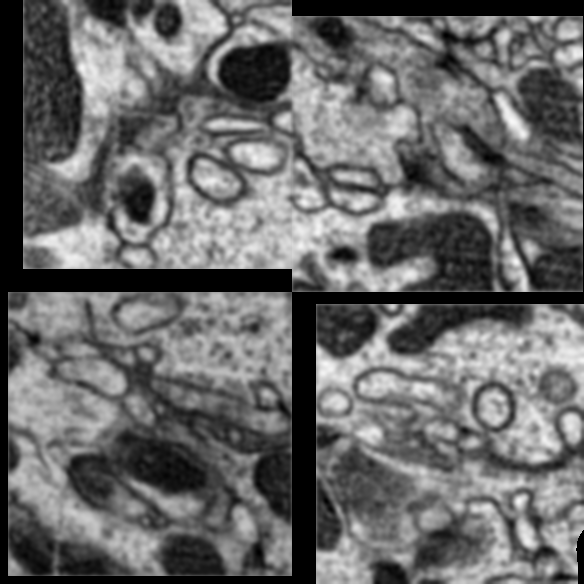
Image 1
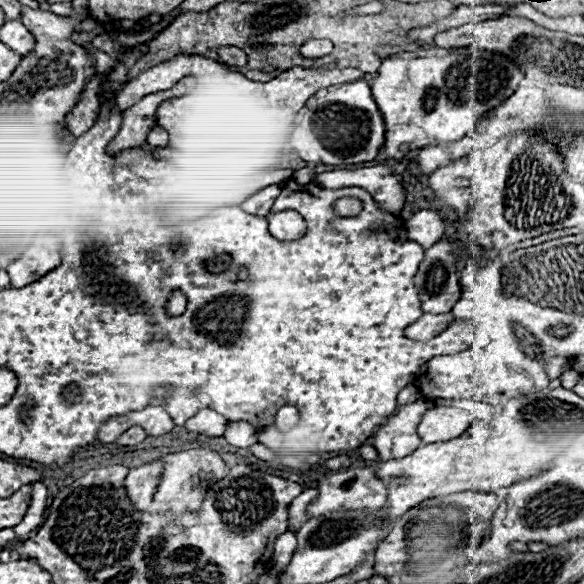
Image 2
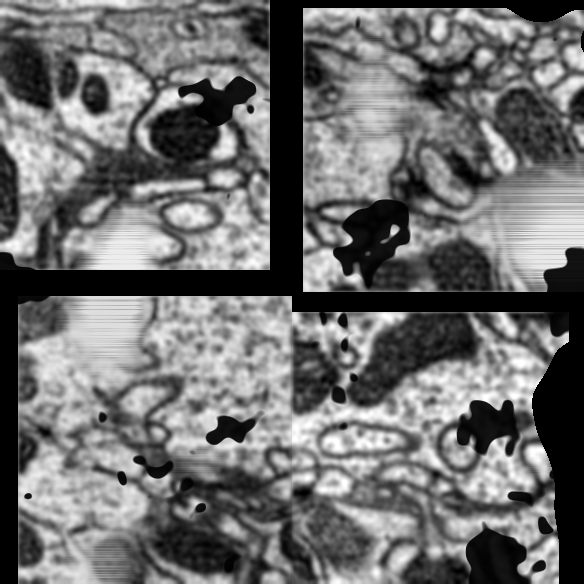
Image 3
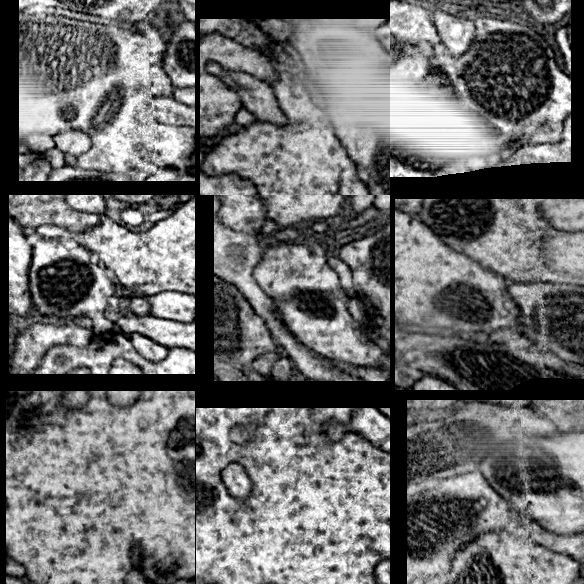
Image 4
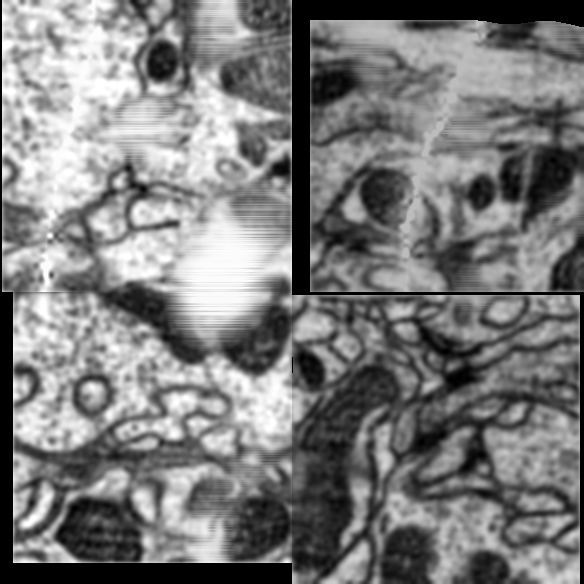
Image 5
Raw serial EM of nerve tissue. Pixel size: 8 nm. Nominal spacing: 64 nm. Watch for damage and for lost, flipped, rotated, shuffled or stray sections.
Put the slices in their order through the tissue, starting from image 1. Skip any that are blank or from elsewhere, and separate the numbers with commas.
1, 3, 5, 2, 4

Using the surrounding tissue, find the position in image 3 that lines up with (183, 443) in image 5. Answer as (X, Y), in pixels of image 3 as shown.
(364, 484)

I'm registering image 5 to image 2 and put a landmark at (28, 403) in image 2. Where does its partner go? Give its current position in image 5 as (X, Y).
(48, 399)

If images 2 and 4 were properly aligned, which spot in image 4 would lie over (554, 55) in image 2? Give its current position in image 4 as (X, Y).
(440, 444)

